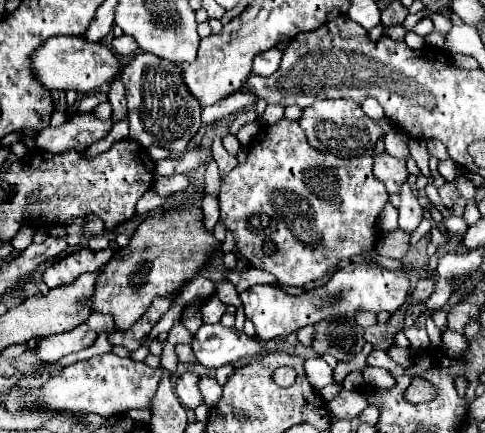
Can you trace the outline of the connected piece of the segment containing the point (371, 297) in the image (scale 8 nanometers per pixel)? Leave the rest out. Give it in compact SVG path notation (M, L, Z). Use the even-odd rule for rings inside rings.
M350 262L340 268L324 286L316 286L298 296L286 294L280 286L256 284L240 294L246 318L254 322L256 336L262 340L284 338L298 332L304 326L314 326L322 318L354 318L358 312L396 312L410 292L408 266L400 270L390 270L374 262Z

